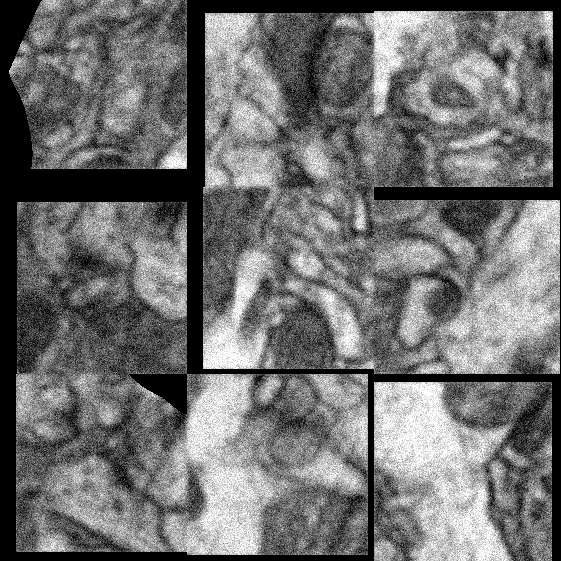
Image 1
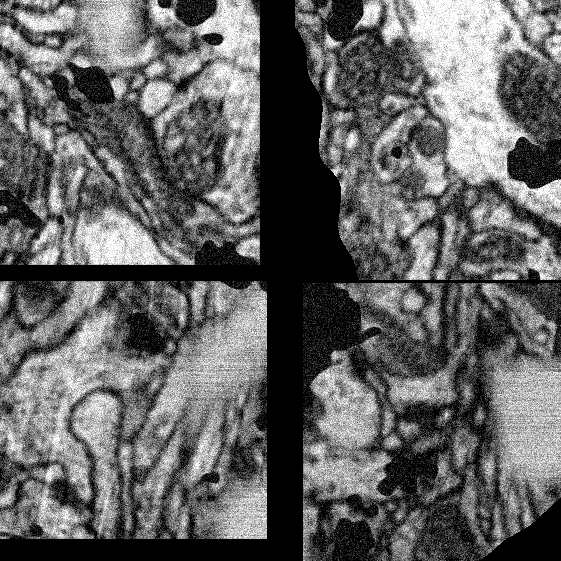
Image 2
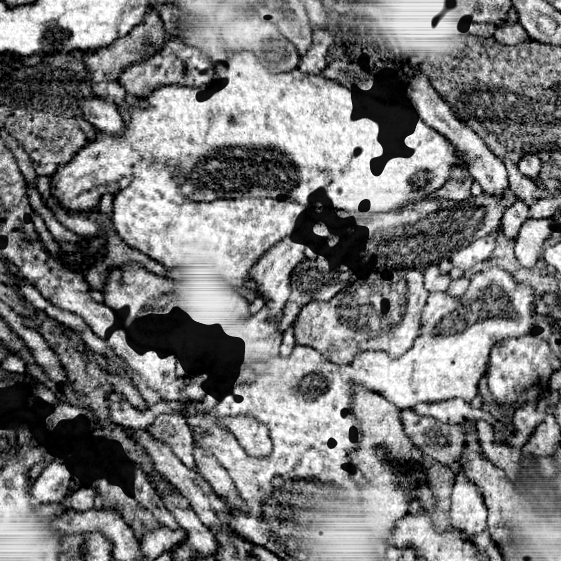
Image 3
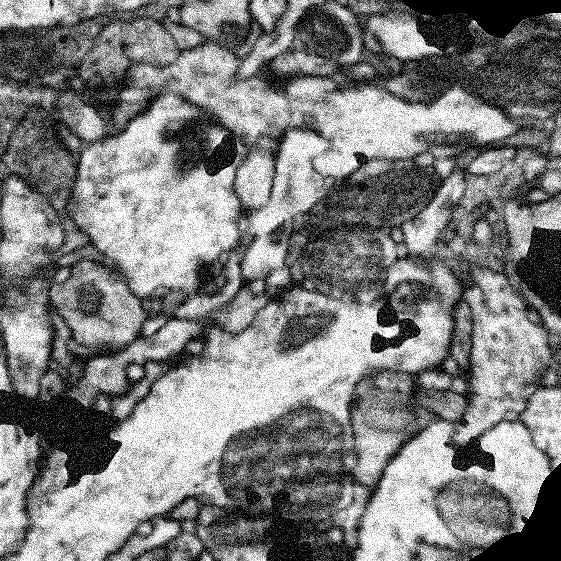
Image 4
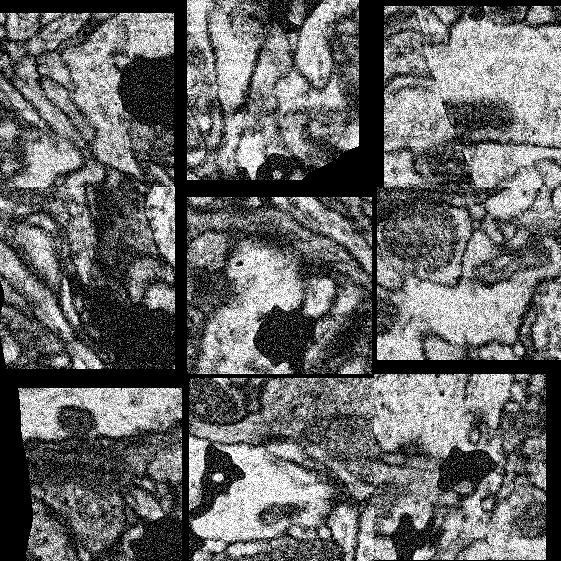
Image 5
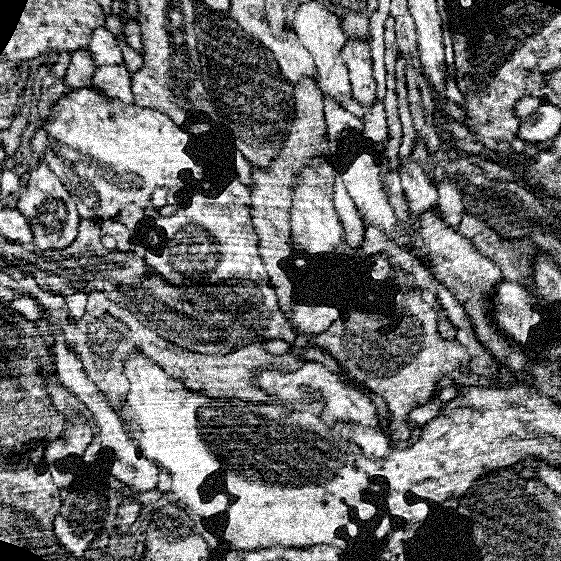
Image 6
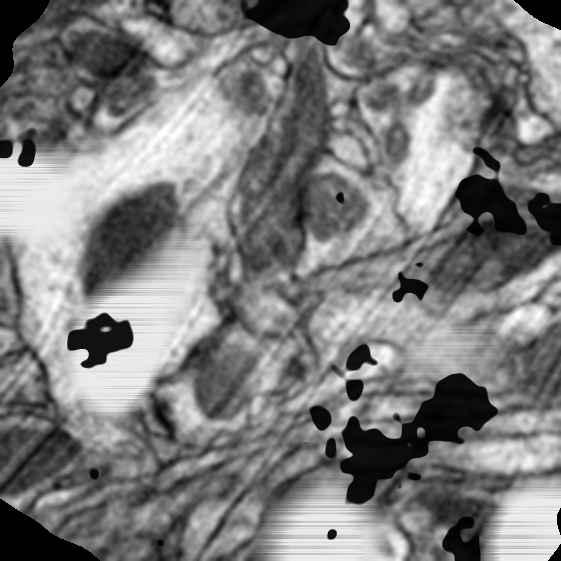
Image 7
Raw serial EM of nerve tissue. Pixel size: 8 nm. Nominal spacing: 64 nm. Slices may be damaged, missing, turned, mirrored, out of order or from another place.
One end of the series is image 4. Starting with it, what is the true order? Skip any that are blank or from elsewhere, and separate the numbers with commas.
4, 1, 5, 3, 2, 7, 6

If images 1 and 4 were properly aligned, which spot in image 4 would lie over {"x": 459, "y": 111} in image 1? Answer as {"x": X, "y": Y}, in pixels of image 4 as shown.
{"x": 74, "y": 306}

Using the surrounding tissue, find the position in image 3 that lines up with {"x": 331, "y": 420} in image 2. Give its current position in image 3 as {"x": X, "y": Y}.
{"x": 169, "y": 202}

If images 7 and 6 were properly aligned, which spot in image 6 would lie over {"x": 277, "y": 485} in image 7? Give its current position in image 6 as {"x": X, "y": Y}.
{"x": 493, "y": 234}

